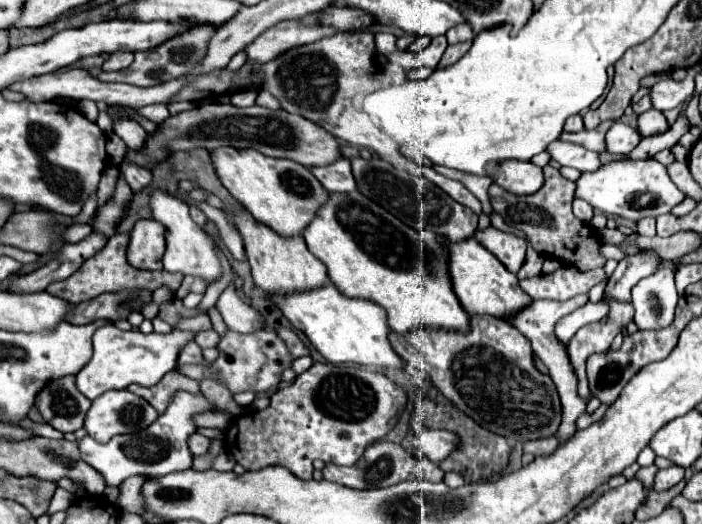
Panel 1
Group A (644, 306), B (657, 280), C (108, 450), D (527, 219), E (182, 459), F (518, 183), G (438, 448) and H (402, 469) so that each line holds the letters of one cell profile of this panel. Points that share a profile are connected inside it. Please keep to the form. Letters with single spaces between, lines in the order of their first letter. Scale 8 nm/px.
A B
C E
D
F
G
H

